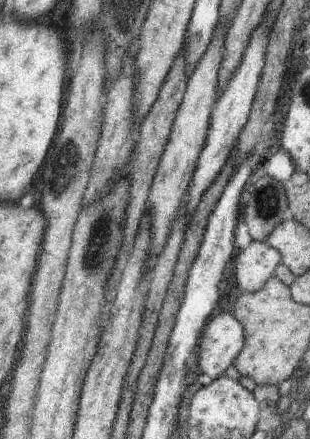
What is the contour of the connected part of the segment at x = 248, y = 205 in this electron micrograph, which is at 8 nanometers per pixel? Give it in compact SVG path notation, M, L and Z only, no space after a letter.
M259 171L256 175L252 176L248 184L244 186L240 203L242 204L244 223L248 226L248 233L250 233L252 240L256 242L266 242L270 234L272 234L272 230L274 230L280 222L293 219L283 183Z

